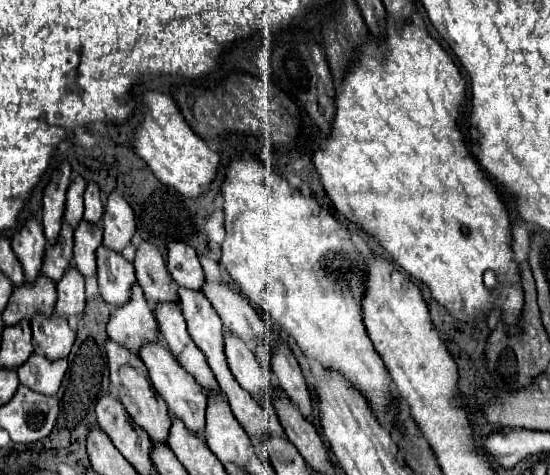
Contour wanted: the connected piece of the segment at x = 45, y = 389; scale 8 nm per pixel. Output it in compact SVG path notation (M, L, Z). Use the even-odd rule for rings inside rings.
M35 352L25 362L25 366L17 368L19 382L23 386L31 388L33 392L47 394L47 396L57 394L65 372L67 372L67 360L57 360L57 364L49 364L49 360L41 356L41 352Z

